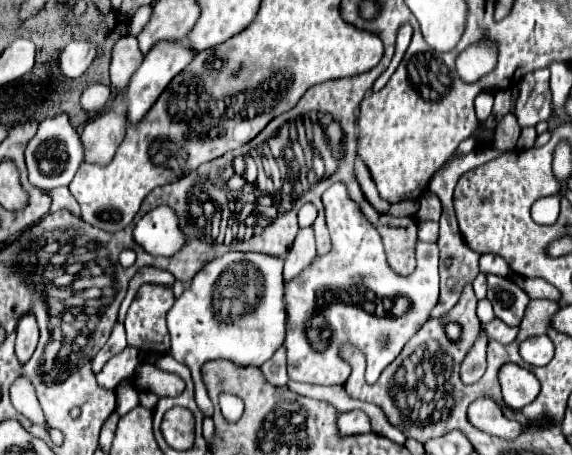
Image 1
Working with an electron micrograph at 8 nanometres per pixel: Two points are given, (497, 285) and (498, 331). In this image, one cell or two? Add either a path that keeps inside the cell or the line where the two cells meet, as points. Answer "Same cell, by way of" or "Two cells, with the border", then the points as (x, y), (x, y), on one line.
Two cells, with the border (497, 317), (500, 320), (502, 320), (503, 323), (506, 323), (508, 326), (519, 326)

